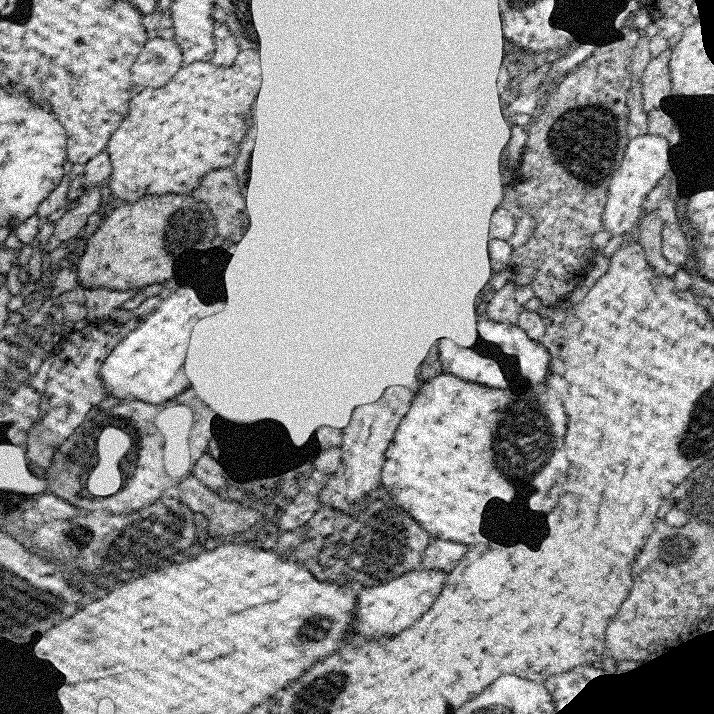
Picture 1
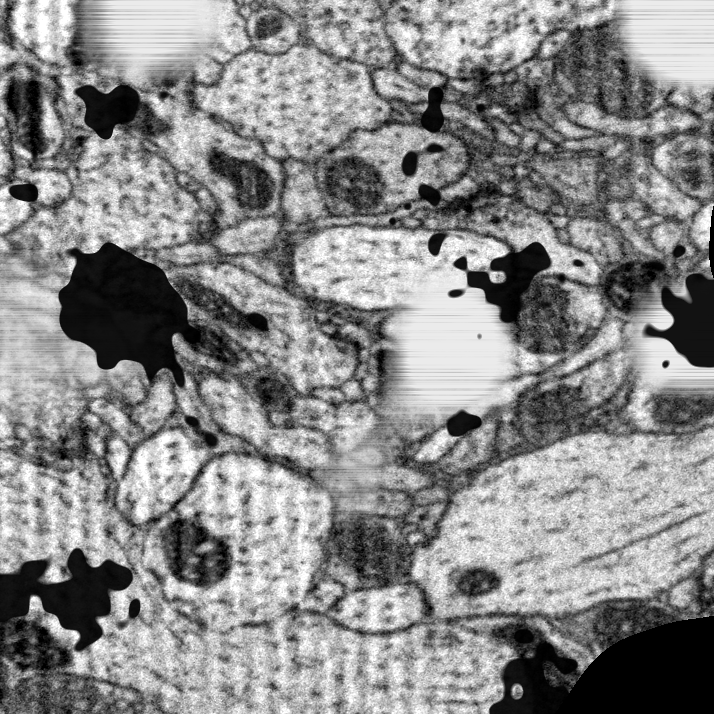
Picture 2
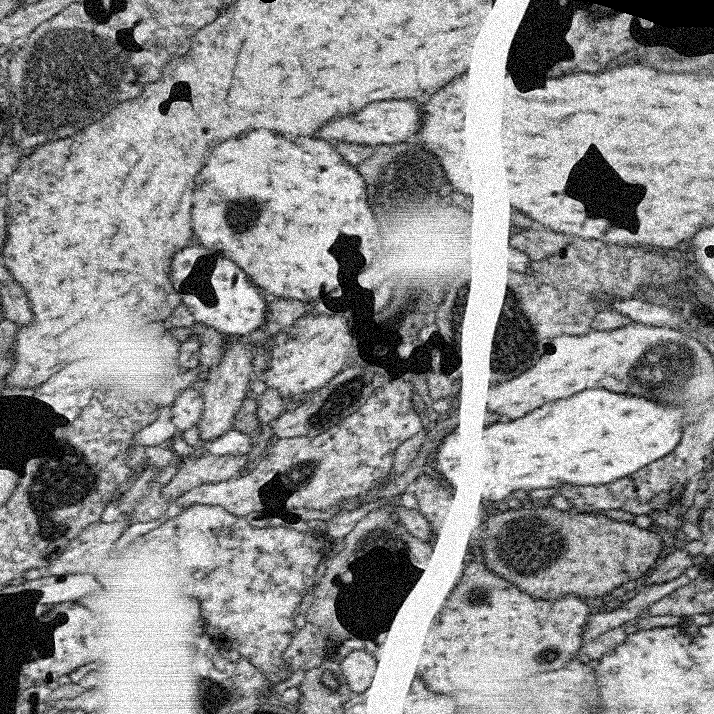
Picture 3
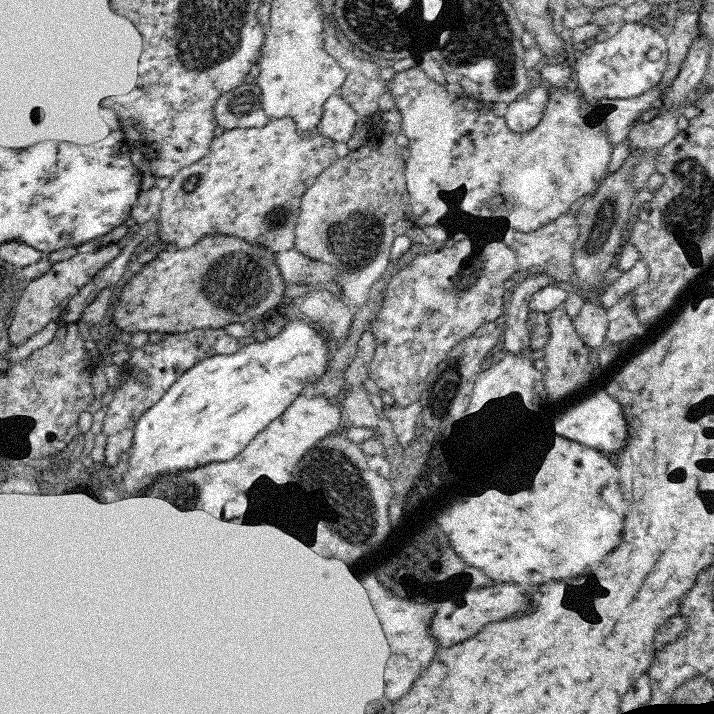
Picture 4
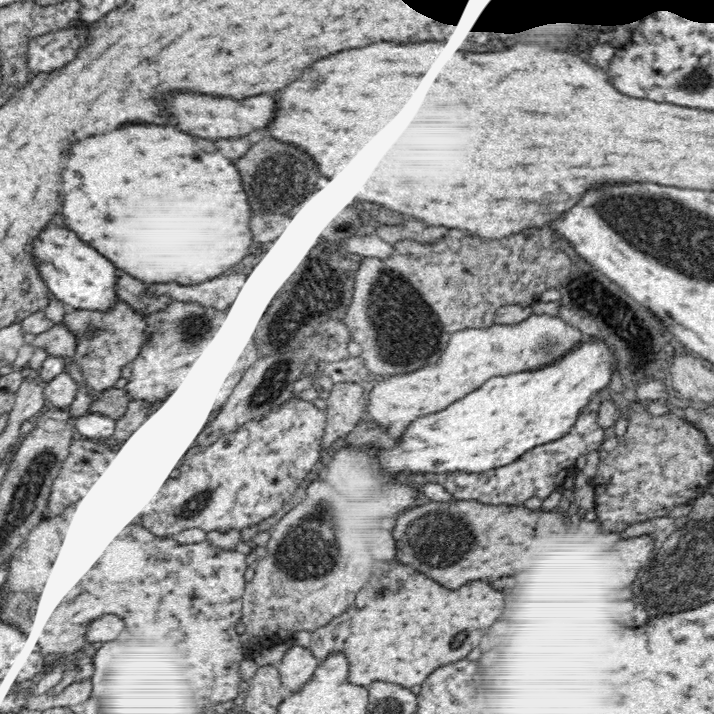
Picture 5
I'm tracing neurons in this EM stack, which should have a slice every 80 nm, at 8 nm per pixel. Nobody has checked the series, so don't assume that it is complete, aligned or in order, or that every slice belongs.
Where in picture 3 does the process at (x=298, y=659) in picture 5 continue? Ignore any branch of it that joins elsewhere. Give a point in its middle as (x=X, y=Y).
(x=361, y=669)

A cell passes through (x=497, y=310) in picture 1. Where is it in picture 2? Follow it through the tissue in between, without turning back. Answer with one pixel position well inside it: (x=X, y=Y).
(x=112, y=414)

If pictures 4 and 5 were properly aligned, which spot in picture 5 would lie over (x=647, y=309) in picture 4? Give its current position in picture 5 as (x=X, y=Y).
(x=9, y=396)

